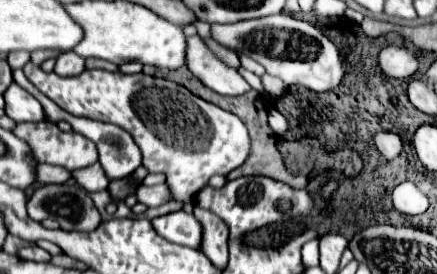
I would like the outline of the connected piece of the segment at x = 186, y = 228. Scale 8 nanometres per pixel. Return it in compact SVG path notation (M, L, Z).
M186 211L168 213L152 219L152 225L164 239L172 243L192 247L192 249L200 249L202 245L202 225L192 213Z

